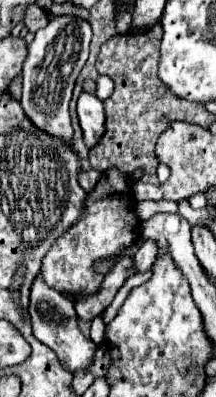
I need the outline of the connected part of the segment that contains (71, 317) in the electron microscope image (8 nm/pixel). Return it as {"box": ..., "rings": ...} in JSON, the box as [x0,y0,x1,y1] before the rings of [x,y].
{"box":[28,275,96,371],"rings":[[[38,275],[32,291],[30,291],[30,307],[28,313],[32,317],[32,329],[38,341],[42,341],[44,345],[48,345],[50,349],[54,349],[54,353],[58,355],[58,359],[62,361],[62,365],[68,371],[86,371],[92,367],[94,361],[94,353],[96,353],[96,343],[88,337],[82,335],[82,331],[78,329],[78,317],[74,311],[72,301],[68,301],[62,293],[46,287]]]}

